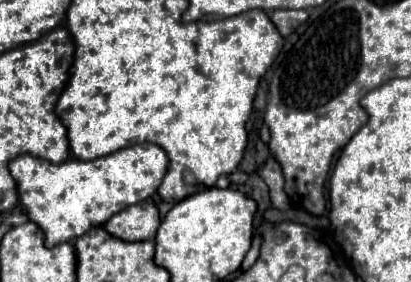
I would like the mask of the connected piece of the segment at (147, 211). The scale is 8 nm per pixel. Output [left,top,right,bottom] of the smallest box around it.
[105,202,159,242]

